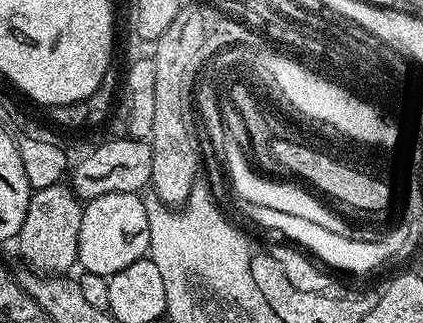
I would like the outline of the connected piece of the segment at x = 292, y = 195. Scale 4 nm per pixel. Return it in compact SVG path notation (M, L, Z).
M236 146L229 151L228 159L231 159L231 170L225 175L227 179L234 176L239 191L242 191L243 195L247 195L249 199L253 199L257 203L266 203L268 209L277 209L279 212L289 213L293 217L302 217L305 221L314 221L316 225L322 225L324 229L329 229L329 233L337 233L340 237L349 237L353 241L376 241L378 239L379 235L378 232L375 232L377 229L375 223L356 225L349 219L343 219L318 194L312 193L306 186L295 181L278 183L275 179L266 179L265 176L258 175L247 164L247 159L243 155L245 155L245 151L242 147Z

